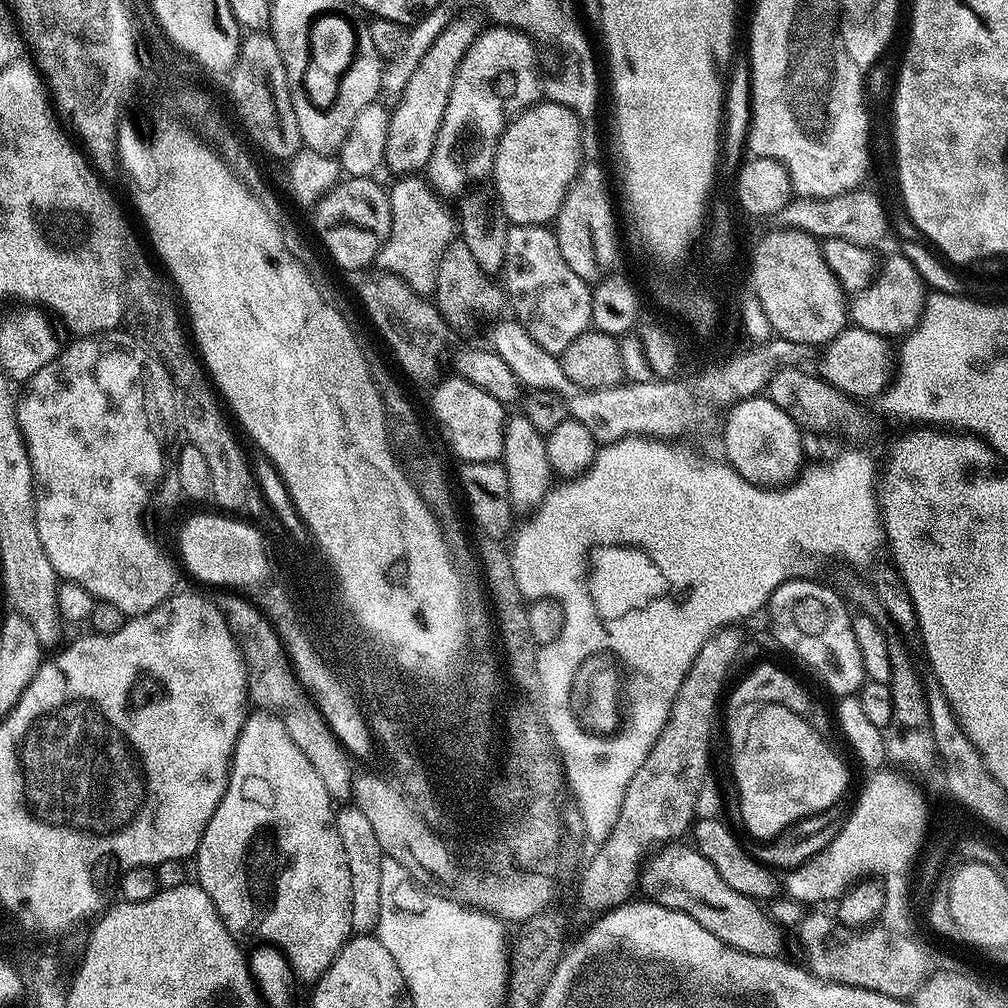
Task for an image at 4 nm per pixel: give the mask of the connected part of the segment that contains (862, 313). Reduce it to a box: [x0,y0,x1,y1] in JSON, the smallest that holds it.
[851,254,926,338]

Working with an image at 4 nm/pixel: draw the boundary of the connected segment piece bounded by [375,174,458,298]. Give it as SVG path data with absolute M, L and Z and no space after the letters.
M409 174L395 181L393 188L387 189L388 201L390 202L390 234L382 246L383 256L376 256L375 261L389 270L389 274L397 275L405 279L410 290L414 290L420 296L431 297L436 290L436 279L438 278L438 262L446 250L446 246L452 243L458 232L458 224L448 213L448 208L438 199L437 193L433 192L427 179L416 174Z

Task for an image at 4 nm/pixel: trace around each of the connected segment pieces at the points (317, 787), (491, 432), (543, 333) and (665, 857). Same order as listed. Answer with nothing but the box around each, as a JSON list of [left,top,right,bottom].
[[194,711,353,986],[436,380,505,463],[502,224,593,353],[639,843,785,957]]

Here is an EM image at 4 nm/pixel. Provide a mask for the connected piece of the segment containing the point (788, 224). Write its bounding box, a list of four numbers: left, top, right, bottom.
[779,191,888,248]

